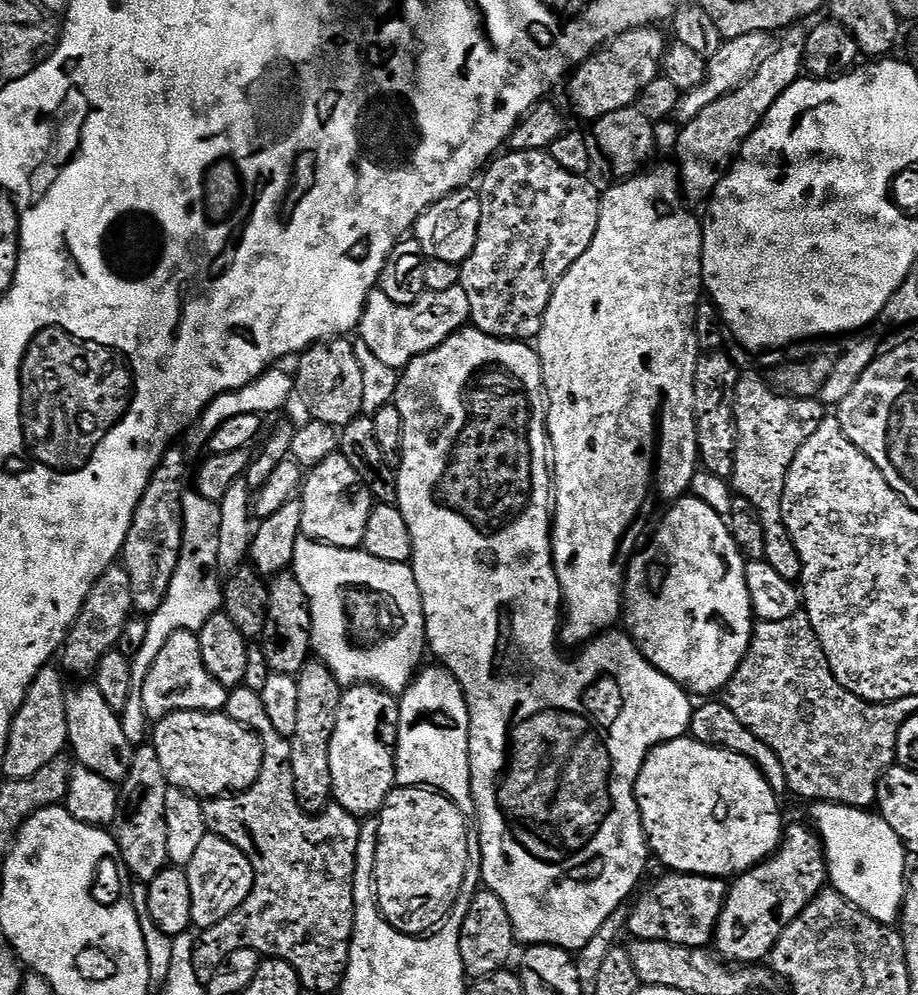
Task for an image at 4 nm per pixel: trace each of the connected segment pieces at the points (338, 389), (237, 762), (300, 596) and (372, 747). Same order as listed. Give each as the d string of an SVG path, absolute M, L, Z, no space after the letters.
M337 338L314 344L299 353L300 365L294 368L294 392L304 403L308 416L318 422L332 424L343 429L351 420L357 420L365 411L366 397L362 386L362 366L358 362L353 341Z
M175 712L169 716L163 716L162 719L155 721L154 727L151 729L150 744L151 747L156 749L156 757L158 762L162 762L164 777L168 780L169 785L174 788L181 788L182 791L189 792L191 796L197 798L219 798L229 794L243 794L247 788L256 784L256 780L260 777L260 771L262 770L264 747L259 736L238 722L232 721L223 712Z
M291 571L281 572L268 589L268 621L262 637L264 660L278 676L297 677L312 652L312 615L306 594Z
M368 684L348 686L343 689L338 706L338 722L334 726L334 738L330 738L330 778L332 800L357 818L372 818L383 808L386 798L396 786L396 761L391 747L380 741L384 732L384 719L395 717L398 700L391 692L383 692Z

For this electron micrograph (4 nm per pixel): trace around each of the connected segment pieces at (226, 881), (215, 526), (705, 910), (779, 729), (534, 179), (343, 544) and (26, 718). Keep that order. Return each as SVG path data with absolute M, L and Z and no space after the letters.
M205 834L198 850L194 853L194 858L186 865L188 881L190 882L190 914L192 923L197 929L213 928L218 926L252 892L252 887L256 881L254 870L250 866L250 858L238 850L230 842L226 842L221 836Z
M188 490L184 493L184 541L180 547L180 557L178 558L178 566L172 575L172 581L168 587L166 598L162 602L162 606L158 606L156 612L151 613L147 617L146 623L146 642L142 642L142 646L138 650L135 660L131 661L132 678L131 692L129 700L121 713L121 724L126 736L133 746L143 745L148 738L148 719L145 714L145 708L142 706L142 683L145 681L146 674L150 670L150 666L154 662L154 658L158 658L158 654L162 650L162 646L166 646L166 642L174 634L179 632L199 633L200 628L215 612L221 611L222 608L222 576L217 569L218 562L218 536L219 536L219 520L220 510L213 501L202 498L199 492Z
M664 874L627 915L626 932L636 940L668 942L687 948L707 949L716 935L716 924L728 899L729 885L720 878Z
M811 630L777 637L765 646L748 681L733 694L730 701L733 714L746 730L750 730L750 734L766 742L766 746L778 754L778 762L782 763L782 770L786 770L788 786L793 793L796 791L804 800L871 809L877 803L882 779L896 764L899 727L895 723L866 716L862 702L834 678L829 660Z
M509 151L507 155L493 159L483 173L484 181L483 176L479 181L482 218L478 222L478 242L470 258L460 265L459 287L466 290L466 298L470 298L470 320L477 330L500 340L532 342L539 337L544 311L550 306L558 282L571 270L574 262L586 254L590 242L594 242L602 192L591 184L588 176L575 176L564 170L551 151Z
M335 454L307 473L298 499L302 506L301 533L318 544L328 544L332 548L359 549L364 542L366 524L374 507L373 489L346 462L342 455Z
M49 666L42 669L32 679L26 698L12 720L8 745L2 754L5 772L3 775L7 779L25 780L30 778L34 774L38 774L38 770L42 770L42 766L57 759L63 753L60 751L65 751L68 743L68 723L66 722L68 698L66 687L64 688L65 677L62 675L61 669L55 667Z

